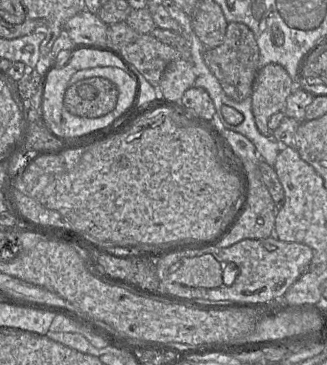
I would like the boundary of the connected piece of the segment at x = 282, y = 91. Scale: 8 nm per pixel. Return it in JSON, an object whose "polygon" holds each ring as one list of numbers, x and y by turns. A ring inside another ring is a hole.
{"polygon":[[269,63,259,69,252,90,252,111,256,126,264,136,273,137,273,131,269,129,268,121,273,114,284,111,286,100,295,89,296,84,286,69,278,63]]}

